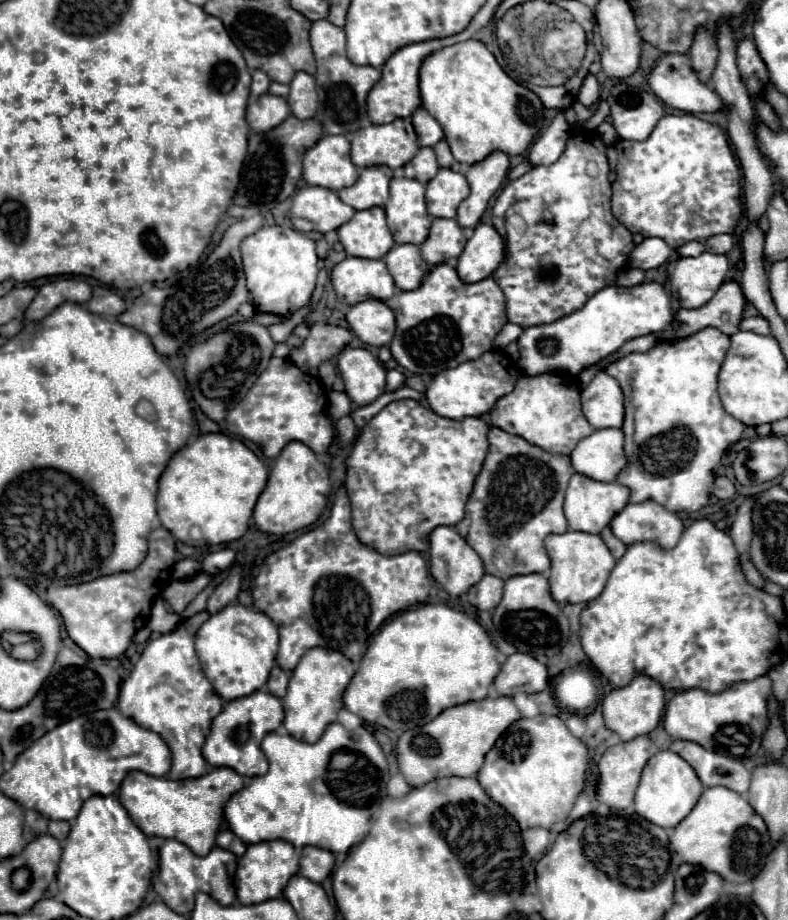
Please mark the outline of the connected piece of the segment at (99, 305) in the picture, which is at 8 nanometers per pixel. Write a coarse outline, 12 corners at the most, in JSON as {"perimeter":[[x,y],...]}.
{"perimeter":[[95,286],[87,308],[99,316],[119,316],[125,302],[107,286]]}

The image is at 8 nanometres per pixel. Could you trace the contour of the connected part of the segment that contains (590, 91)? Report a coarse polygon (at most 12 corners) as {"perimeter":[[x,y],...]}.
{"perimeter":[[593,74],[583,80],[577,102],[591,108],[599,100],[599,82]]}

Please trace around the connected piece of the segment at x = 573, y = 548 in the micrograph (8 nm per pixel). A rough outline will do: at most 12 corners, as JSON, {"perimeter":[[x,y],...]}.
{"perimeter":[[549,534],[551,596],[591,602],[615,558],[597,534]]}

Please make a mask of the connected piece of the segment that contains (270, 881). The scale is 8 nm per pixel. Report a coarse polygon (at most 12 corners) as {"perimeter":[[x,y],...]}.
{"perimeter":[[285,840],[249,844],[237,862],[241,904],[279,898],[299,870]]}

